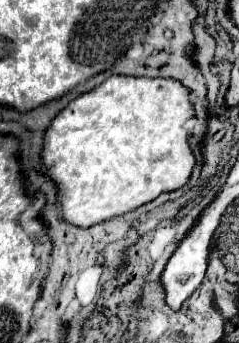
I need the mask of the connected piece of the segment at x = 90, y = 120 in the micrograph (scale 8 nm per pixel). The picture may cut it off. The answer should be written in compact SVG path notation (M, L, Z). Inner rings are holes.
M111 75L101 85L81 93L65 109L61 109L43 137L41 163L57 189L61 215L67 223L77 227L91 227L95 223L125 215L161 193L183 187L195 165L189 149L189 133L183 125L193 117L189 91L175 79L147 79Z

